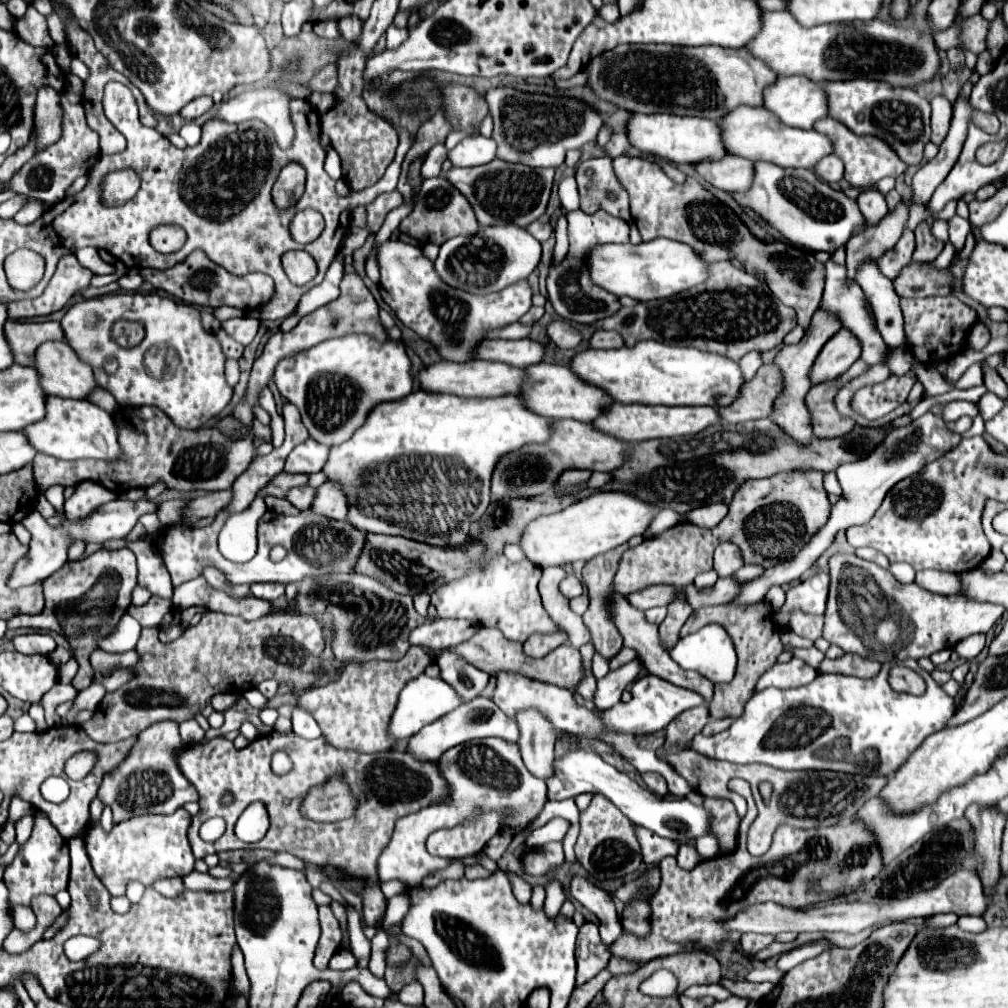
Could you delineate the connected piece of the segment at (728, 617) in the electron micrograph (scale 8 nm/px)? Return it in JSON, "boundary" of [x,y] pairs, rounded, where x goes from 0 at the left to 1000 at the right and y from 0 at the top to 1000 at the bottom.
{"boundary":[[[728,597],[722,599],[712,599],[712,601],[700,601],[700,603],[692,603],[685,615],[677,621],[675,631],[683,631],[690,625],[694,625],[696,621],[710,617],[716,619],[720,623],[720,627],[726,631],[730,647],[732,647],[732,665],[726,677],[722,679],[710,679],[708,681],[708,692],[704,696],[704,710],[706,712],[734,712],[738,698],[744,694],[744,690],[748,688],[748,681],[752,677],[752,673],[770,659],[772,649],[776,647],[776,635],[772,625],[768,623],[768,619],[764,617],[764,605],[760,603],[758,597],[752,597],[750,601],[728,601]]]}

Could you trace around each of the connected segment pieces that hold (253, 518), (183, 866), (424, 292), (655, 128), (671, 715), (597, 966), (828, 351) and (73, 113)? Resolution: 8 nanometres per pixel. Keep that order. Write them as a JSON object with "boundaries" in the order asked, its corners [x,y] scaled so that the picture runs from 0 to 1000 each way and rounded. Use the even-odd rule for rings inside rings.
{"boundaries":[[[[254,494],[240,509],[231,510],[222,516],[216,532],[216,544],[228,558],[246,558],[254,550],[254,522],[264,500]]],[[[177,802],[169,810],[137,810],[129,812],[121,817],[115,817],[111,825],[103,825],[99,817],[91,817],[85,825],[85,843],[91,855],[91,861],[95,869],[101,873],[101,877],[107,881],[111,889],[123,889],[125,875],[127,873],[139,873],[143,879],[149,879],[157,871],[167,871],[167,869],[185,869],[192,863],[192,847],[187,835],[187,819],[188,819],[188,808],[183,802]]],[[[383,238],[373,246],[377,266],[377,292],[391,312],[411,327],[417,335],[425,335],[440,357],[462,359],[468,355],[468,345],[480,335],[480,329],[514,319],[528,304],[528,288],[524,278],[504,284],[498,290],[470,294],[442,284],[433,272],[419,248],[397,238]]],[[[627,113],[621,123],[621,135],[625,145],[637,153],[645,153],[669,163],[692,163],[716,157],[720,147],[716,145],[714,127],[702,117],[685,117],[669,113]]],[[[641,667],[641,669],[633,671],[633,675],[627,679],[627,694],[625,696],[615,696],[609,702],[603,702],[603,704],[591,706],[591,708],[601,724],[635,730],[635,728],[649,728],[653,724],[659,724],[673,708],[677,708],[683,702],[694,700],[696,696],[698,696],[698,692],[694,688],[681,685],[681,683],[673,683],[673,681]]],[[[579,915],[575,919],[573,935],[571,935],[571,954],[573,954],[573,968],[571,978],[577,978],[585,970],[589,970],[595,962],[603,958],[605,942],[595,933],[593,919],[587,915]]],[[[839,325],[831,327],[831,331],[825,333],[813,347],[808,365],[804,367],[804,379],[815,381],[831,375],[853,355],[853,349],[855,343],[851,335]]],[[[65,89],[65,91],[62,91],[60,105],[62,105],[62,111],[63,111],[63,117],[62,117],[62,135],[54,143],[38,149],[12,175],[12,179],[6,185],[6,188],[20,190],[20,192],[44,198],[48,202],[54,202],[54,200],[62,198],[65,194],[65,187],[77,175],[83,175],[89,169],[89,165],[97,159],[97,155],[99,155],[97,133],[93,129],[89,129],[87,123],[85,123],[85,115],[83,115],[83,107],[81,107],[81,97]]]]}

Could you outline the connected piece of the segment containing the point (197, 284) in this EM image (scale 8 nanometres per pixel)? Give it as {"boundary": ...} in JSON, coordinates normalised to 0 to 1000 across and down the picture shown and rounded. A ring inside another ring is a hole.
{"boundary":[[[192,248],[185,256],[185,260],[179,260],[177,264],[171,264],[165,268],[143,266],[143,268],[139,268],[139,272],[153,286],[159,286],[185,302],[200,304],[200,306],[216,306],[216,304],[224,302],[224,304],[232,304],[232,306],[238,306],[244,310],[244,308],[258,306],[260,302],[264,302],[272,294],[272,280],[268,278],[268,274],[264,274],[260,270],[244,272],[240,276],[230,274],[220,264],[208,260],[208,256],[204,256],[204,252],[200,248]]]}

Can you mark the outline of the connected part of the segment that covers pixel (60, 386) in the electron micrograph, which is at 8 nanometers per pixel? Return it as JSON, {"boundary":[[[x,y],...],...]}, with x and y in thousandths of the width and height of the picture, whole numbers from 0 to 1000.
{"boundary":[[[44,339],[44,341],[40,341],[36,351],[34,351],[34,365],[40,371],[40,383],[46,391],[81,397],[95,383],[89,363],[85,363],[73,349],[69,349],[67,341],[63,341],[63,339]]]}

